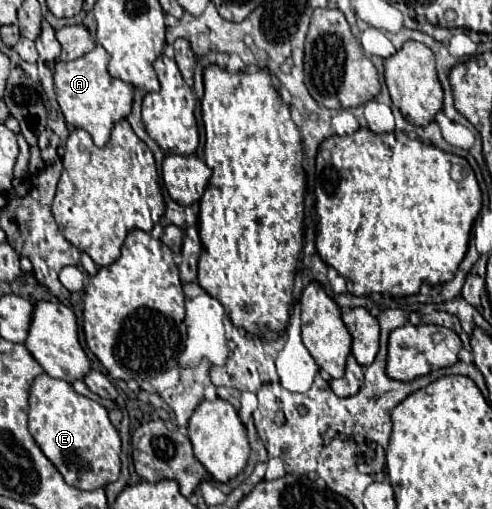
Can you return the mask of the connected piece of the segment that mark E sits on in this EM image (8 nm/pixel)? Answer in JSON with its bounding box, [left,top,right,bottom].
[28,372,120,490]

